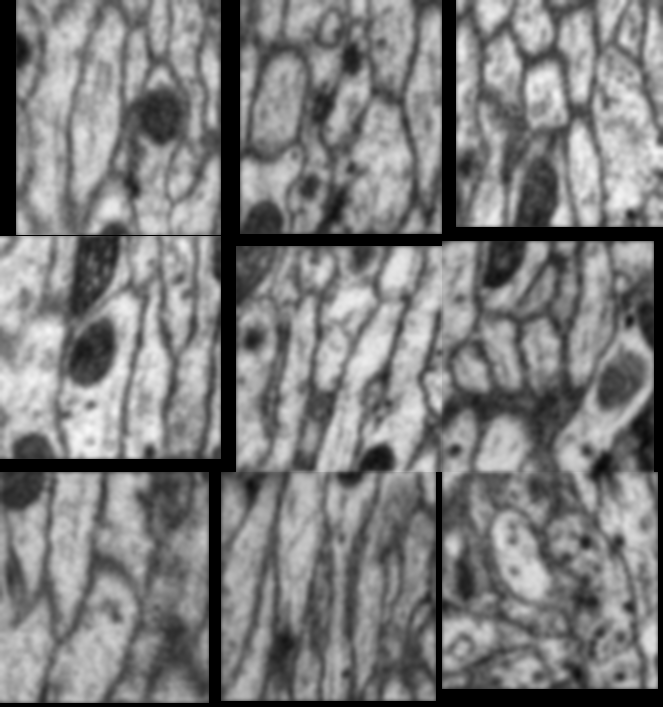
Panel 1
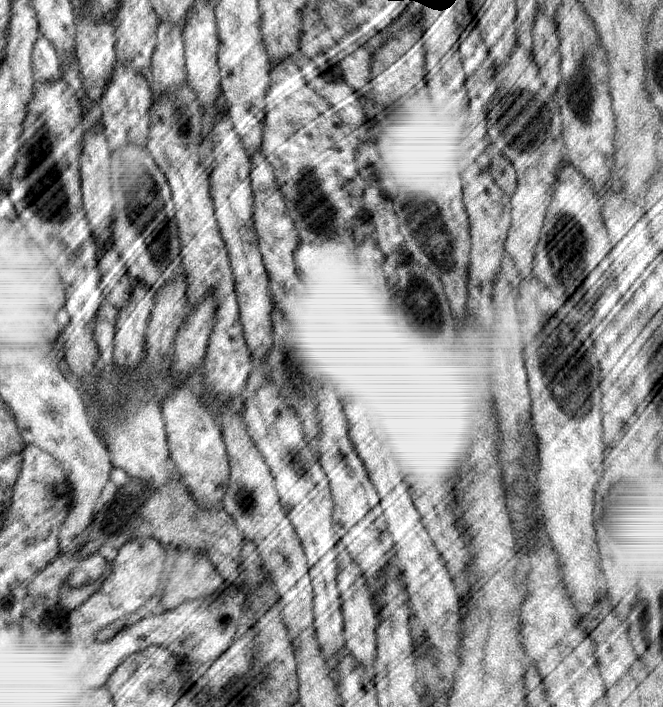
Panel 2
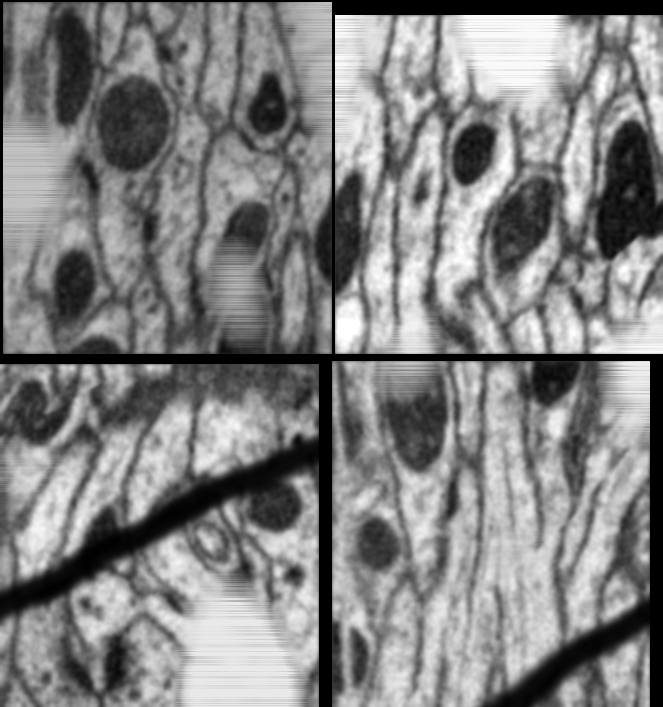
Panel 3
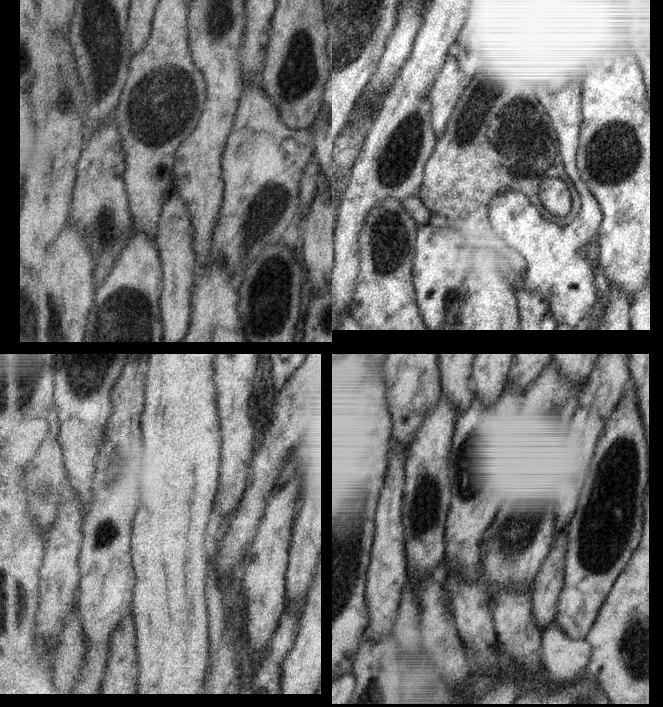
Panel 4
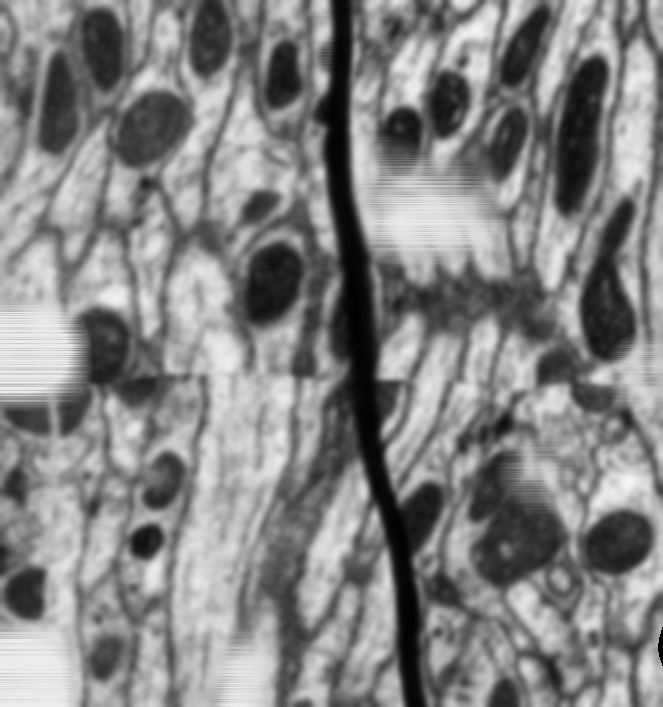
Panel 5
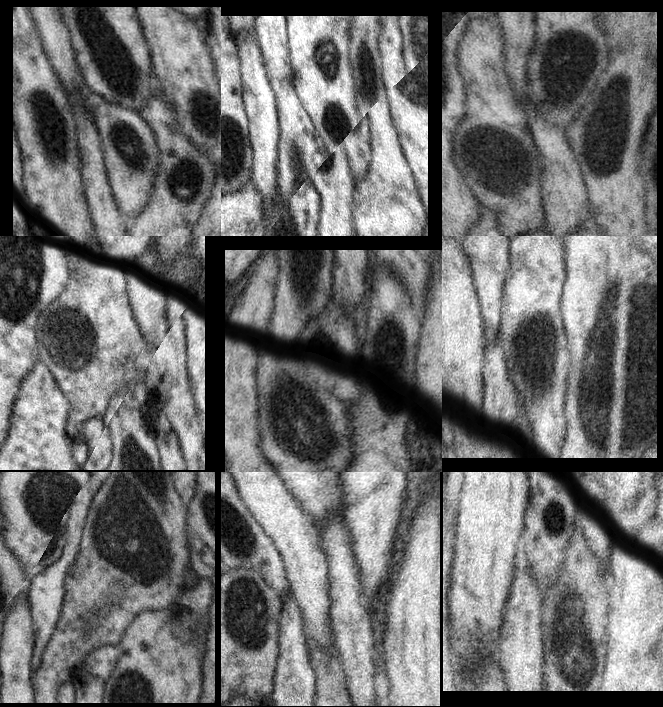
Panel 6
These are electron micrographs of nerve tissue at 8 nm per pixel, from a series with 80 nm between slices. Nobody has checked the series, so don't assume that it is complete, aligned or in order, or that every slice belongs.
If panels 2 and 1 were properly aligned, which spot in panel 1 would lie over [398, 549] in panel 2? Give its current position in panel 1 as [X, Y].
[269, 560]

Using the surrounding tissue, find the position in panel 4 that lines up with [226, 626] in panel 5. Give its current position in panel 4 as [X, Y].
[196, 612]

